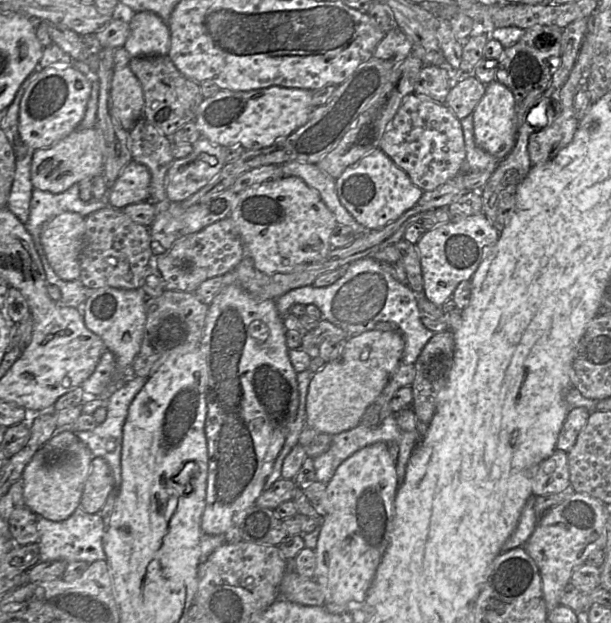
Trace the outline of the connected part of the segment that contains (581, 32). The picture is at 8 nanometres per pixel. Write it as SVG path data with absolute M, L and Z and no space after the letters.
M580 18L562 29L561 53L558 66L553 72L552 82L545 91L544 97L550 98L555 91L560 90L567 80L585 37L587 24L588 18Z

